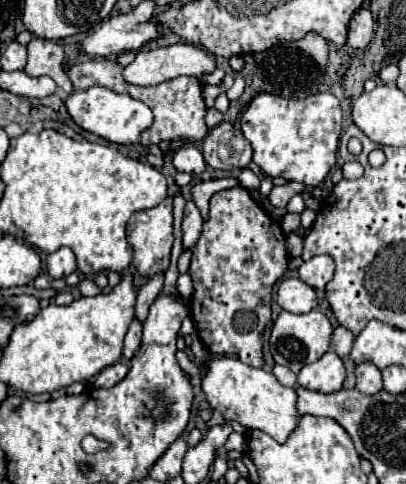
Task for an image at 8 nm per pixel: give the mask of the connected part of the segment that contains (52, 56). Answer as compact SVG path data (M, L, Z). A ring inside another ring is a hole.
M32 38L32 42L28 44L28 64L24 72L34 78L50 76L60 90L72 94L72 84L62 70L62 58L64 58L62 46L44 38Z

